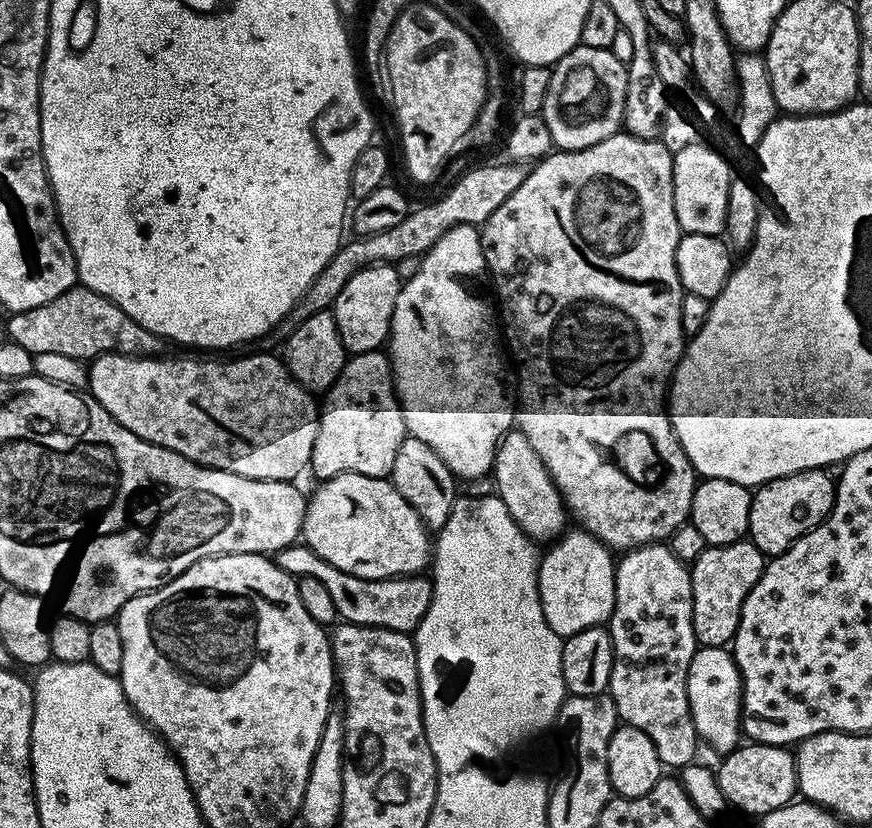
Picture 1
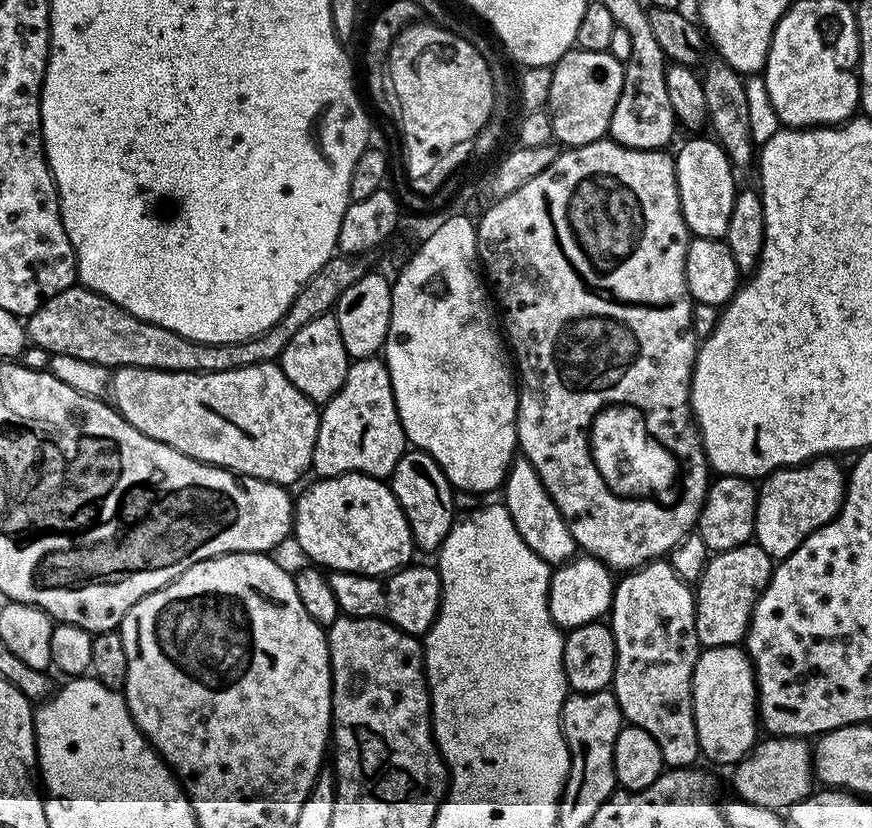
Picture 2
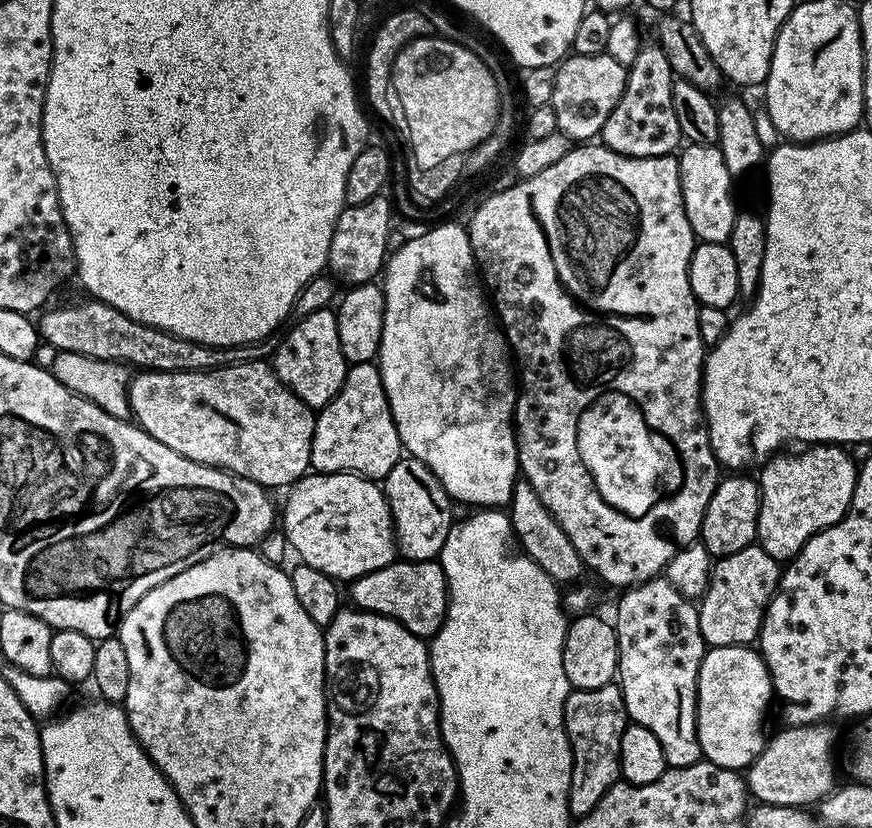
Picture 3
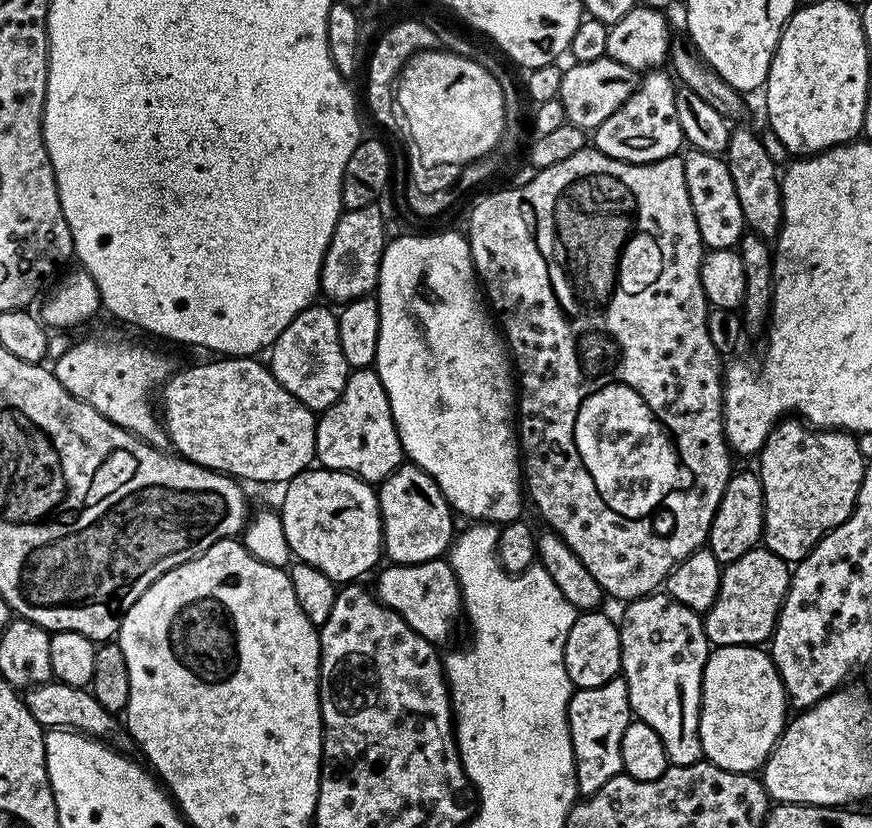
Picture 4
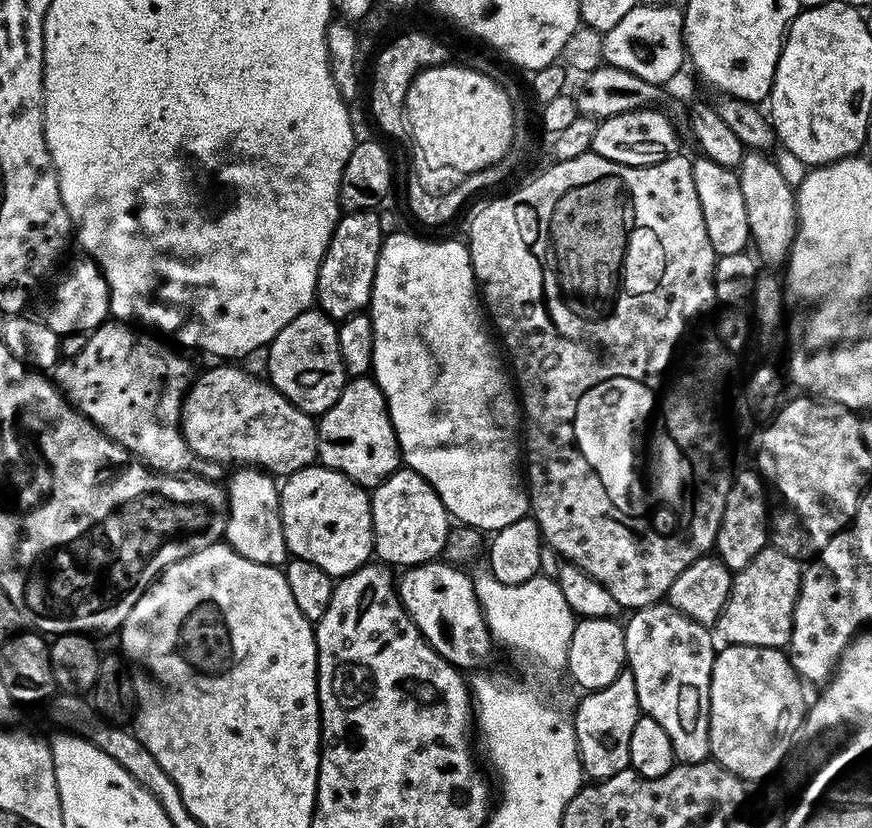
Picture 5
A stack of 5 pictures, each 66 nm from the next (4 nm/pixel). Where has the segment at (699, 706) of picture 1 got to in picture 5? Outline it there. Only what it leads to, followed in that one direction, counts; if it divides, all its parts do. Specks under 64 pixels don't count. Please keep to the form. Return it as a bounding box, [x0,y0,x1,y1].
[708,644,806,782]

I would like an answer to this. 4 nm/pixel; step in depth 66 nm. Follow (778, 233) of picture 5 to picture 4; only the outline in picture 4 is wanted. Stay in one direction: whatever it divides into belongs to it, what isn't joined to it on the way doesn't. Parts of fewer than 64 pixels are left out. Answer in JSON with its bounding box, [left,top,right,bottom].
[726,128,782,238]

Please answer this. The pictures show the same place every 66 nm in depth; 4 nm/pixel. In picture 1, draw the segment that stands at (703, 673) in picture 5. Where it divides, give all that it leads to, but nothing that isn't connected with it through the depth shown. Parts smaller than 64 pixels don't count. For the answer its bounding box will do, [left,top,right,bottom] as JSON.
[608,543,698,770]

